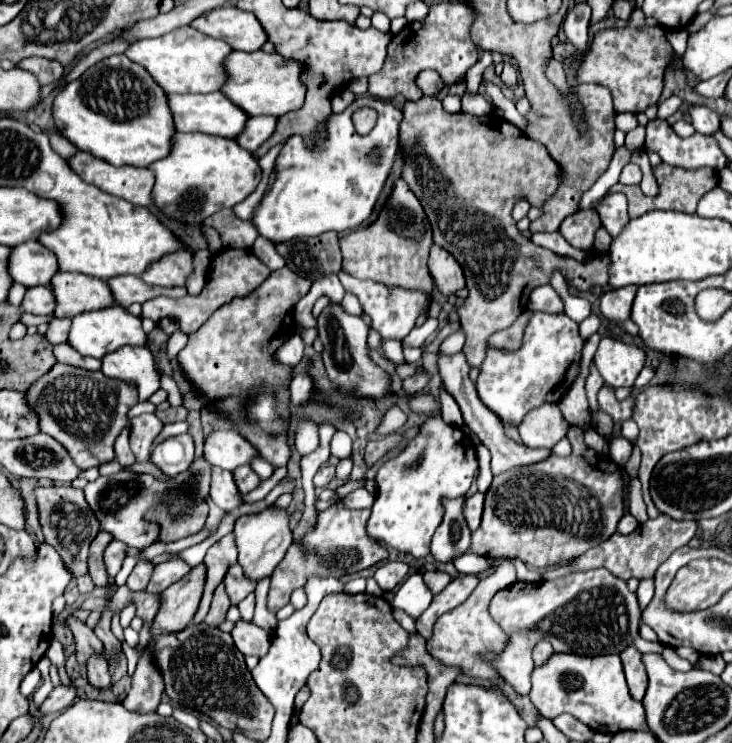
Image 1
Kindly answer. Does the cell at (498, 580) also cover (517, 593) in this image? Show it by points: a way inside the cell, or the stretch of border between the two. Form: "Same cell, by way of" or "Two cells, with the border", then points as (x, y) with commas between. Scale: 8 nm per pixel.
Two cells, with the border (494, 658), (502, 655), (502, 652), (507, 648), (509, 636), (490, 616), (489, 605), (496, 592), (509, 588), (517, 581)

